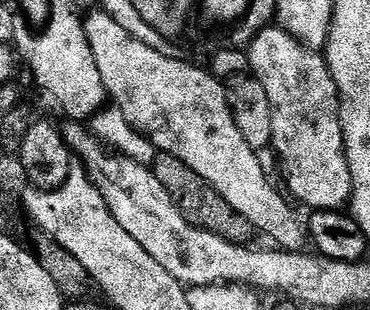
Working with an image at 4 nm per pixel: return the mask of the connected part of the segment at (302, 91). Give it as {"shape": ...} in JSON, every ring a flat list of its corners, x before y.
{"shape":[[276,26,265,28,258,36,256,36,247,49,249,55,249,68,253,79,259,81,263,86,263,90,267,94,267,102,271,102,271,114,273,115,273,142,272,151,277,151,277,156,281,159,281,168,285,171,284,187,289,187,288,195,292,197,298,205,306,204,309,210,319,212,336,212,344,209,346,205,353,199,353,179,351,178,351,170,347,162,347,154,345,153,345,139,343,138,343,130,341,129,341,101,337,98,337,87,329,73,329,64,325,61,321,52,313,52,310,48,305,48,295,38,291,38,291,34,287,34,284,30]]}

